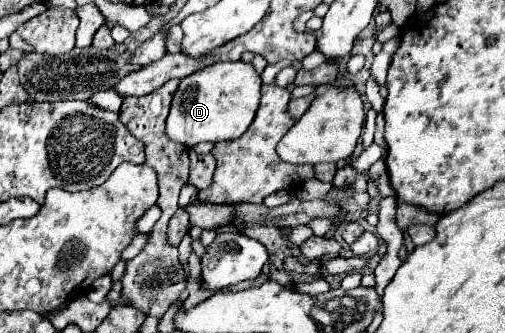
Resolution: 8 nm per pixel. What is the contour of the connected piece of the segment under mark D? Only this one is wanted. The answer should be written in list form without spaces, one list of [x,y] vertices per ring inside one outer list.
[[[214,62],[180,80],[166,118],[166,134],[170,140],[186,144],[222,142],[240,138],[252,124],[260,102],[260,74],[246,62]]]

